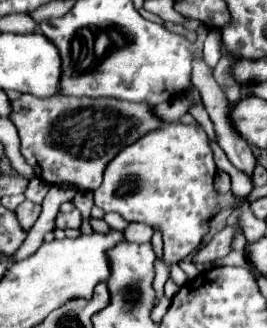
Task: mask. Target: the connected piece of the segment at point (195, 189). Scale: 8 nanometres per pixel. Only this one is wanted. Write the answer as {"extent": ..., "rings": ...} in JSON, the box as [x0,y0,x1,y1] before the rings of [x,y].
{"extent":[94,123,240,297],"rings":[[[170,123],[160,131],[150,131],[148,135],[140,137],[140,141],[132,143],[132,147],[124,147],[116,159],[112,159],[104,171],[102,185],[94,191],[94,205],[102,211],[120,213],[128,223],[144,223],[152,229],[158,229],[164,237],[164,257],[156,261],[156,279],[154,289],[158,297],[164,295],[164,283],[168,279],[168,265],[186,259],[192,251],[198,249],[204,235],[210,231],[210,219],[216,217],[224,209],[236,209],[240,199],[232,193],[220,195],[214,189],[214,173],[216,165],[212,159],[212,147],[206,131],[200,125],[182,125]]]}

